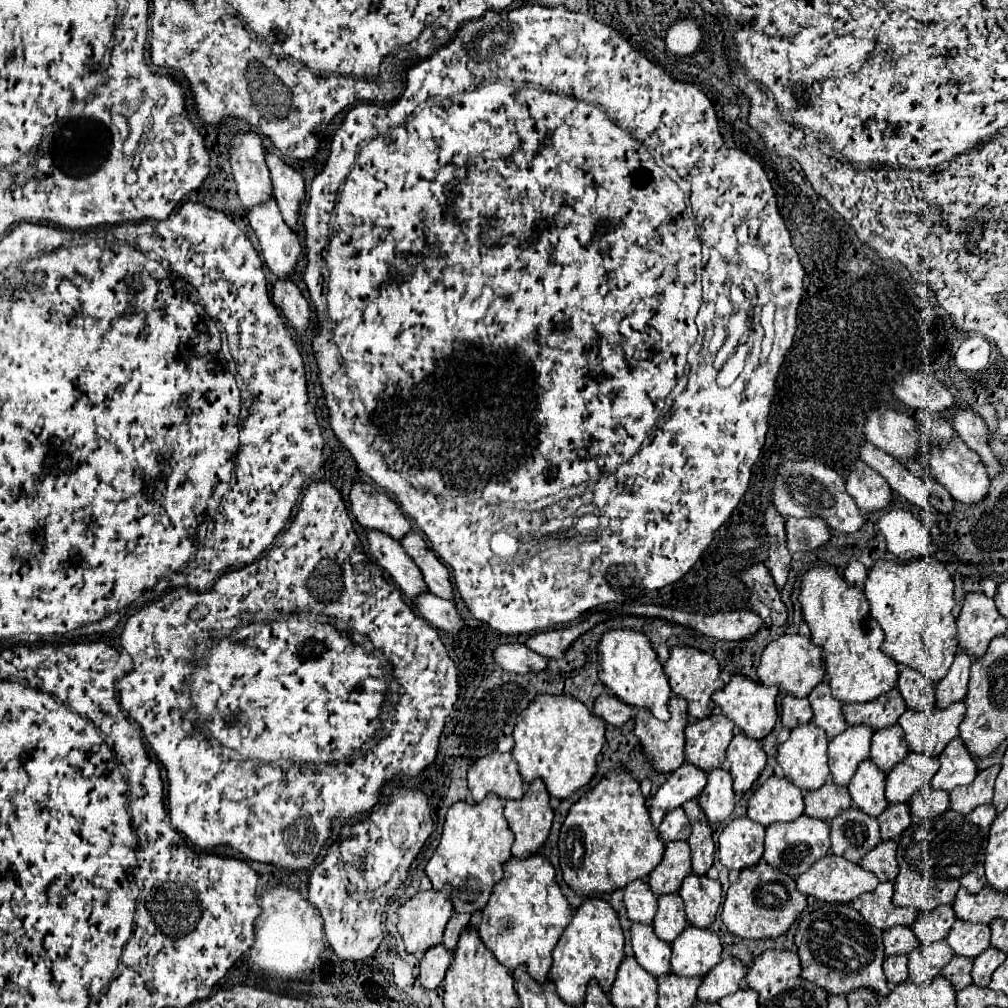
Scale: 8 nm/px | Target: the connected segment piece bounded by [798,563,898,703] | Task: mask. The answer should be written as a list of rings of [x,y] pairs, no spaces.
[[[812,565],[800,587],[802,615],[810,627],[812,643],[824,649],[826,673],[830,675],[832,695],[840,701],[872,701],[890,691],[898,679],[898,665],[886,653],[880,653],[880,641],[884,631],[872,621],[864,591],[844,581],[842,573],[834,565]]]

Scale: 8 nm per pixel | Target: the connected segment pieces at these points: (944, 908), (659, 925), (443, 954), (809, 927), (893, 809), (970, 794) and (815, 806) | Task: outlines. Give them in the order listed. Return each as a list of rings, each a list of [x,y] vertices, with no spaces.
[[[940,905],[932,913],[922,913],[914,923],[912,931],[916,933],[922,945],[932,945],[948,935],[956,921],[952,905]]]
[[[664,893],[664,897],[658,897],[658,913],[652,923],[656,935],[666,943],[672,943],[686,925],[688,923],[684,917],[684,903],[680,901],[680,895]]]
[[[434,945],[420,959],[420,983],[426,989],[434,989],[444,981],[444,973],[452,961],[452,953],[444,945]]]
[[[818,903],[812,911],[802,915],[796,929],[802,977],[832,995],[846,995],[858,987],[870,987],[880,995],[888,995],[890,987],[882,973],[882,961],[886,955],[880,935],[882,931],[868,925],[852,905]]]
[[[888,805],[880,817],[880,837],[882,839],[894,839],[910,825],[910,809],[908,805]]]
[[[992,765],[984,771],[980,771],[976,775],[976,779],[972,781],[972,785],[960,785],[956,789],[952,789],[950,793],[950,809],[966,815],[970,813],[974,807],[984,805],[984,803],[992,803],[992,791],[994,791],[994,779],[1000,771],[1000,765]]]
[[[824,783],[820,789],[814,789],[812,793],[804,795],[804,813],[810,817],[818,817],[824,821],[830,821],[836,817],[840,811],[848,809],[850,803],[850,793],[846,787],[838,787],[834,783]]]

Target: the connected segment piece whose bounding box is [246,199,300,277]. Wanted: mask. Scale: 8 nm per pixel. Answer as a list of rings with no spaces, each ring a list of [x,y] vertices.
[[[276,199],[254,205],[246,215],[260,241],[266,265],[276,277],[290,275],[300,257],[300,243],[296,233],[284,223]]]

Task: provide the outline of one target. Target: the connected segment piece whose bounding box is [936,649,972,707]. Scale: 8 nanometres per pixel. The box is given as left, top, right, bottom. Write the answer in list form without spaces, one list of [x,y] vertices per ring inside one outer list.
[[[960,649],[956,653],[956,661],[952,663],[952,669],[948,669],[950,673],[946,673],[946,677],[936,685],[938,707],[948,707],[950,703],[964,699],[970,681],[970,665],[972,665],[972,657],[968,657],[968,653]]]

